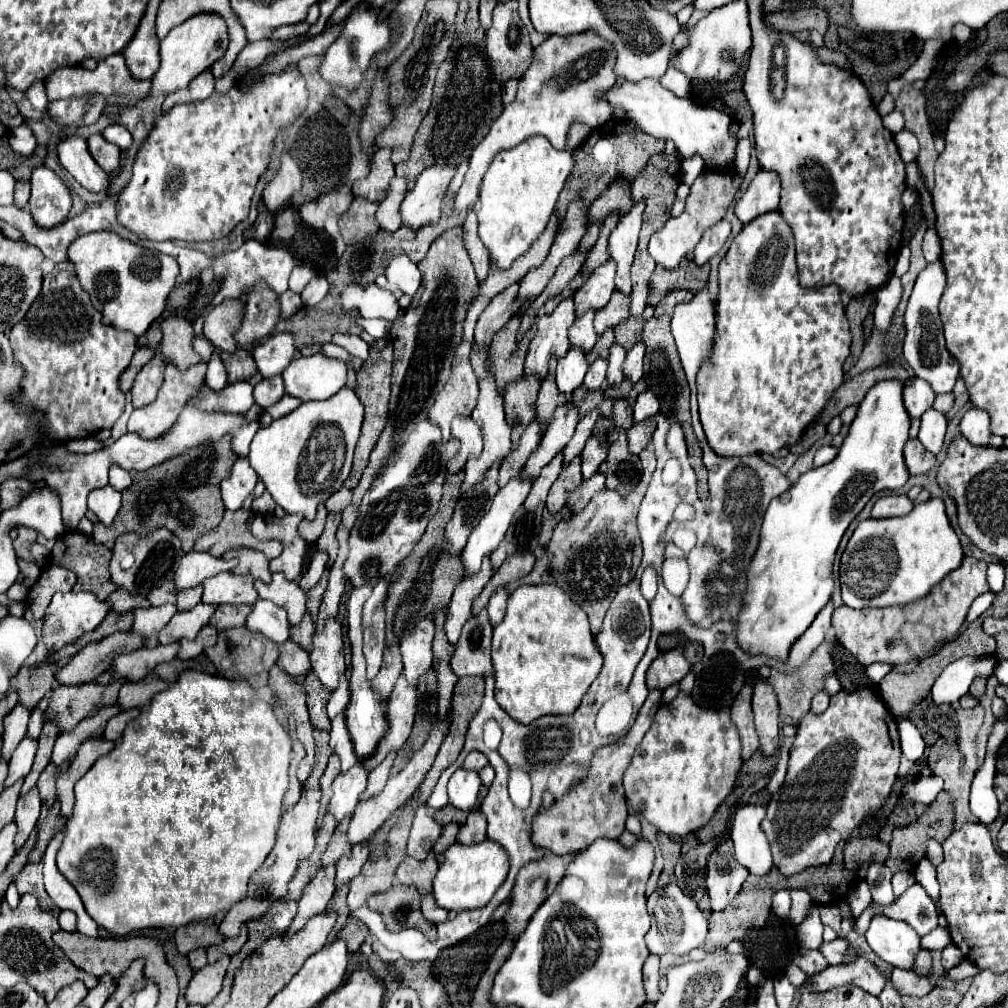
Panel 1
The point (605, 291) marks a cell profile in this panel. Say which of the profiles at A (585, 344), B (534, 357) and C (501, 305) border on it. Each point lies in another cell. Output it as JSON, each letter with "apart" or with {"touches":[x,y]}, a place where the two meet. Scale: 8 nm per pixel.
{"A":{"touches":[586,312]},"B":{"touches":[575,306]},"C":"apart"}

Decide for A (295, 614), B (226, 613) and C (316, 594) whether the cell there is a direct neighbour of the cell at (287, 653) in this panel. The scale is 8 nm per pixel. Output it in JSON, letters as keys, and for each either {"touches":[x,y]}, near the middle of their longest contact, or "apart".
{"A":"apart","B":"apart","C":"apart"}

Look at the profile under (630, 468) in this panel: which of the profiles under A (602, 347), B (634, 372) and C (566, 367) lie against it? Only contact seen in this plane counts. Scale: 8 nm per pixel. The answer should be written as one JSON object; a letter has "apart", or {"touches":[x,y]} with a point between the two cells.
{"A":"apart","B":"apart","C":"apart"}

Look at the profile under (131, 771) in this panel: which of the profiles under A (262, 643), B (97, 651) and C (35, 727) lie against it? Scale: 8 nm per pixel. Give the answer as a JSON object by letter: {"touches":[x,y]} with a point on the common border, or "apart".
{"A":{"touches":[240,679]},"B":"apart","C":"apart"}

